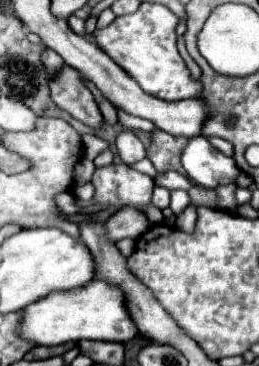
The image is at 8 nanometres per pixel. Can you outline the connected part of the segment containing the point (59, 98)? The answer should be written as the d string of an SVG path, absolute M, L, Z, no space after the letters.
M62 66L50 80L50 92L52 100L76 120L94 128L102 124L102 116L92 98L92 92L86 88L84 78L76 68Z

